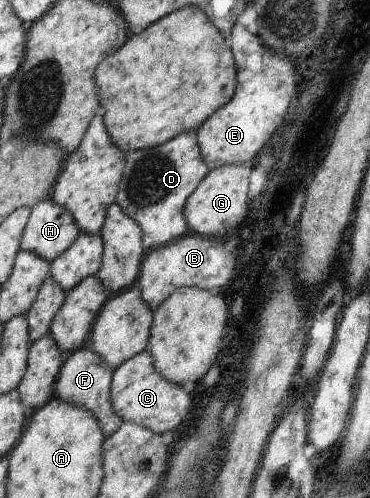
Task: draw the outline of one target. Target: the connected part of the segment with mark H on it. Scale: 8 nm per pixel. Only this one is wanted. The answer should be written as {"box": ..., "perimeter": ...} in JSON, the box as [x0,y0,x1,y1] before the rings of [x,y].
{"box":[21,199,81,263],"perimeter":[[[52,199],[44,200],[31,210],[31,219],[27,223],[27,229],[24,230],[21,249],[34,252],[52,263],[72,247],[81,233],[75,217],[68,211],[68,208],[60,207]]]}

